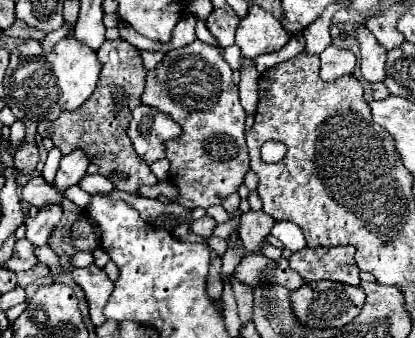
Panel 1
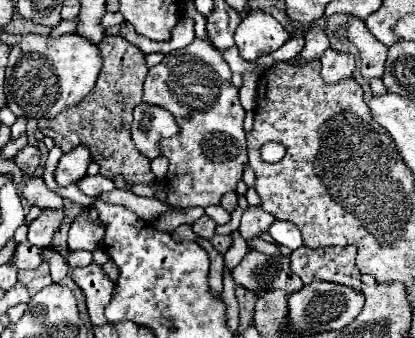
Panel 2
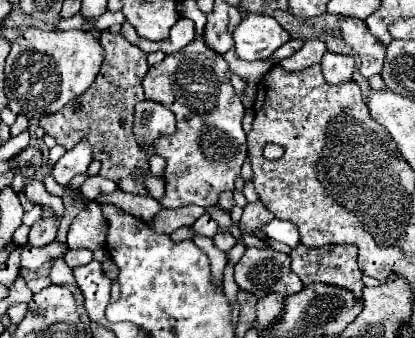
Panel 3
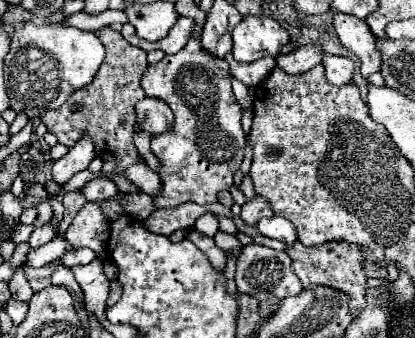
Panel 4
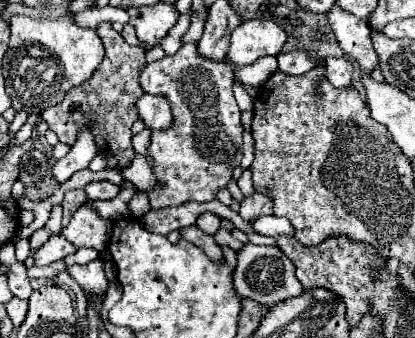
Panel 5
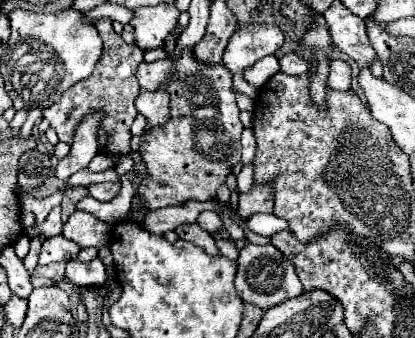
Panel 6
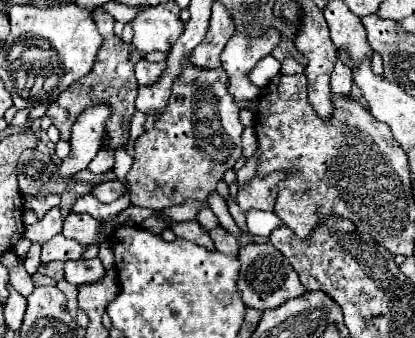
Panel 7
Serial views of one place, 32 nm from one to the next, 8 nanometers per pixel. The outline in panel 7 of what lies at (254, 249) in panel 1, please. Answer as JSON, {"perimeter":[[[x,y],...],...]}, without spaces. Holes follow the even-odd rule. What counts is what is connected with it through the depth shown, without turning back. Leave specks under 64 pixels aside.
{"perimeter":[[[258,176],[246,188],[238,190],[238,206],[246,214],[248,210],[272,210],[276,202],[276,180],[280,176],[266,176],[260,180]]]}

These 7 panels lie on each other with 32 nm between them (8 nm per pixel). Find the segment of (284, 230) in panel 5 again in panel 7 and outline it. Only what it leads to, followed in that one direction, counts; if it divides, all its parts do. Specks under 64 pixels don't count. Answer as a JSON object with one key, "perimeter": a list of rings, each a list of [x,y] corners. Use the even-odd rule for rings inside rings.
{"perimeter":[[[246,212],[248,230],[258,236],[270,236],[272,230],[282,226],[282,220],[274,212]]]}

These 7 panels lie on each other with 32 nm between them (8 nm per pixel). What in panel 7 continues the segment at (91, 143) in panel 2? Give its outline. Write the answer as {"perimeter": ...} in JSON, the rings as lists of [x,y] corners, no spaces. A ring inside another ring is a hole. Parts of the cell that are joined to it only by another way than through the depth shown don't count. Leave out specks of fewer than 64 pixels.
{"perimeter":[[[96,8],[94,22],[98,26],[98,32],[104,38],[104,44],[100,48],[100,56],[96,58],[96,64],[94,64],[92,72],[88,74],[88,78],[78,80],[76,84],[72,84],[72,88],[64,90],[60,94],[60,100],[56,100],[54,104],[48,106],[46,116],[58,128],[60,138],[68,142],[70,130],[72,130],[76,118],[84,112],[84,108],[90,108],[94,104],[108,104],[108,108],[112,108],[112,116],[106,122],[106,134],[104,134],[102,144],[110,146],[112,150],[118,150],[118,148],[126,148],[128,142],[130,142],[130,134],[126,132],[122,122],[124,120],[130,122],[134,112],[136,112],[134,100],[136,100],[136,94],[138,94],[138,82],[134,78],[134,66],[138,64],[138,60],[142,60],[142,54],[132,44],[126,44],[118,36],[114,36],[114,30],[112,30],[114,28],[114,18],[110,14],[104,14]]]}

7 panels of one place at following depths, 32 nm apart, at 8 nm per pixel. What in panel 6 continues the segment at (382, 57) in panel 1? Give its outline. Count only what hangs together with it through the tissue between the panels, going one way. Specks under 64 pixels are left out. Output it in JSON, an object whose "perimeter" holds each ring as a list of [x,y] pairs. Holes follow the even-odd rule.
{"perimeter":[[[340,2],[332,4],[332,8],[324,12],[324,18],[328,22],[334,44],[352,60],[356,60],[360,68],[370,68],[376,60],[376,52],[368,40],[366,22],[354,16]]]}

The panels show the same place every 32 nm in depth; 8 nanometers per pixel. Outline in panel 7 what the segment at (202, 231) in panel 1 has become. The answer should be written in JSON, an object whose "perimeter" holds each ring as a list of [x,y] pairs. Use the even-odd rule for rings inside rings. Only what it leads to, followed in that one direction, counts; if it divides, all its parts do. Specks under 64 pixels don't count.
{"perimeter":[[[210,208],[200,210],[200,214],[198,214],[198,218],[196,218],[196,220],[202,224],[202,228],[204,228],[204,230],[214,230],[214,228],[218,228],[218,226],[220,226],[220,222],[218,222],[216,214],[214,214]]]}

